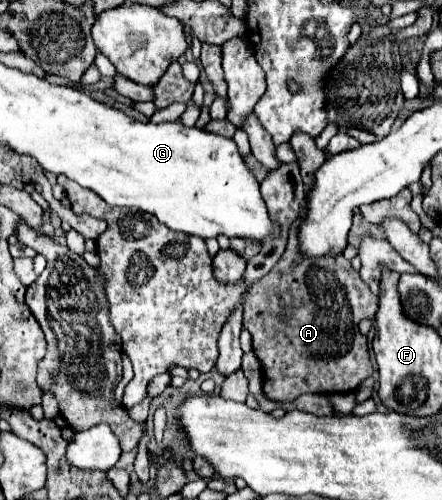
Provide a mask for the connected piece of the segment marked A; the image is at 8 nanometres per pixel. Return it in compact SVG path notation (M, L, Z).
M304 213L288 229L284 255L270 273L252 283L250 293L244 297L244 329L252 333L252 349L264 371L264 395L272 401L294 401L302 393L348 393L372 375L366 337L358 331L358 323L362 319L374 319L378 297L362 283L358 271L352 269L344 255L308 257L300 253L298 231L302 221Z

